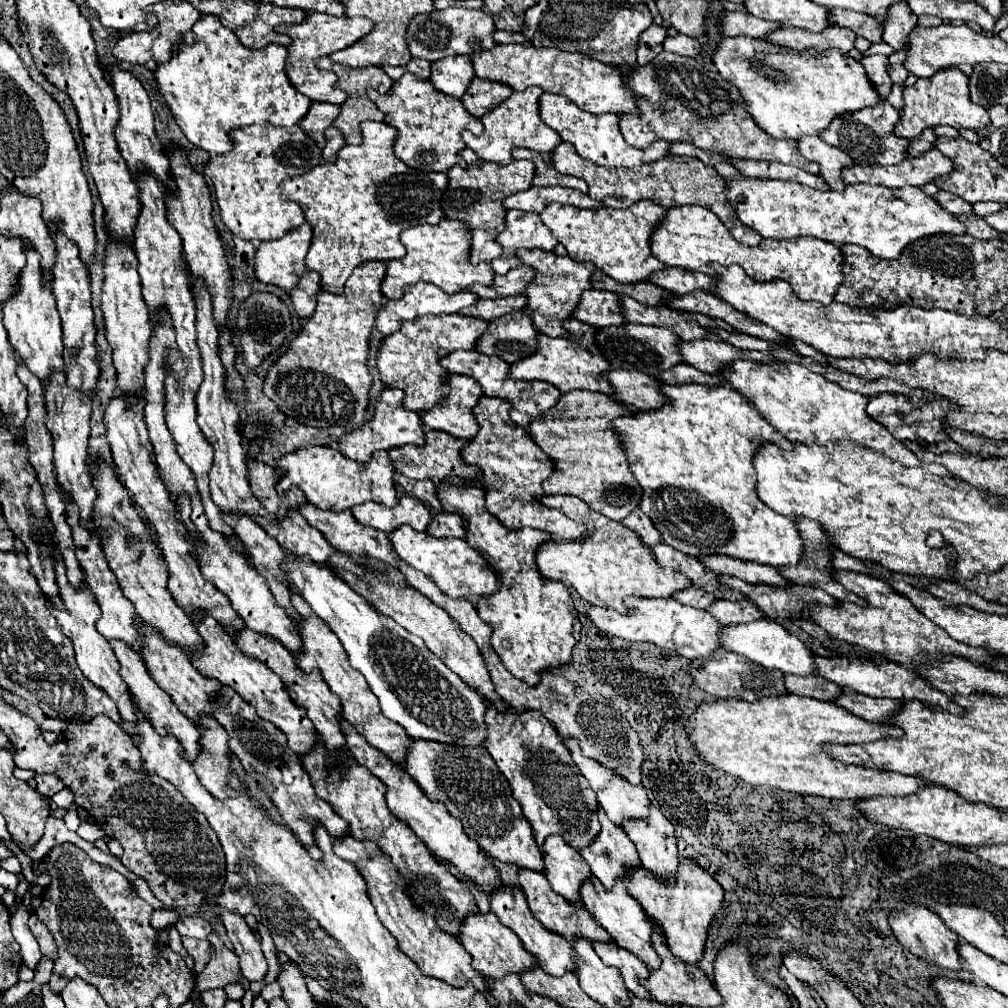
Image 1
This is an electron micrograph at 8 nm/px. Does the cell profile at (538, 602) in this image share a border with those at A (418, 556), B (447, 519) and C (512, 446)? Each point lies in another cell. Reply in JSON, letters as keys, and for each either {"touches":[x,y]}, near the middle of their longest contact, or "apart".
{"A":{"touches":[488,563]},"B":{"touches":[459,516]},"C":{"touches":[501,522]}}

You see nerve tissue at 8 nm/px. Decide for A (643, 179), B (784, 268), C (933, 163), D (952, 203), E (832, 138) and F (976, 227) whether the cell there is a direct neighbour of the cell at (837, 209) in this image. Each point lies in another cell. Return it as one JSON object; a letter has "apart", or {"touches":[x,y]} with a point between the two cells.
{"A":{"touches":[736,214]},"B":{"touches":[802,237]},"C":{"touches":[882,184]},"D":{"touches":[944,208]},"E":"apart","F":{"touches":[963,225]}}

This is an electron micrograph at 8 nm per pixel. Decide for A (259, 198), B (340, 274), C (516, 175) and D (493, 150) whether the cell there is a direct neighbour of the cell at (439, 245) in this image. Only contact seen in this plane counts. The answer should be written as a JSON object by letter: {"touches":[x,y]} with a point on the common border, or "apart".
{"A":"apart","B":{"touches":[407,229]},"C":{"touches":[470,240]},"D":"apart"}

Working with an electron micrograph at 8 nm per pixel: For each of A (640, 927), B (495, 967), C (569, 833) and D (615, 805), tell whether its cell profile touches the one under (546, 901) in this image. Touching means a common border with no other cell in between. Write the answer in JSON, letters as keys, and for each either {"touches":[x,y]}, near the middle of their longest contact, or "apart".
{"A":{"touches":[599,924]},"B":"apart","C":"apart","D":"apart"}

